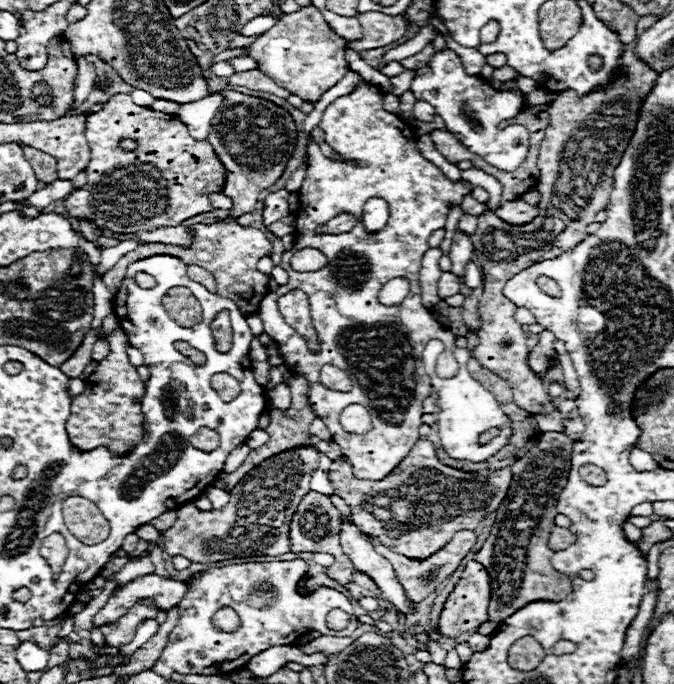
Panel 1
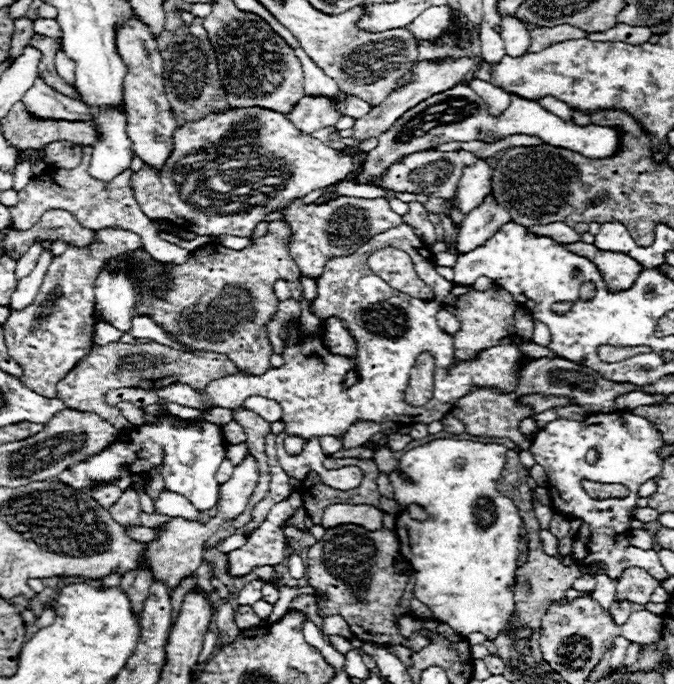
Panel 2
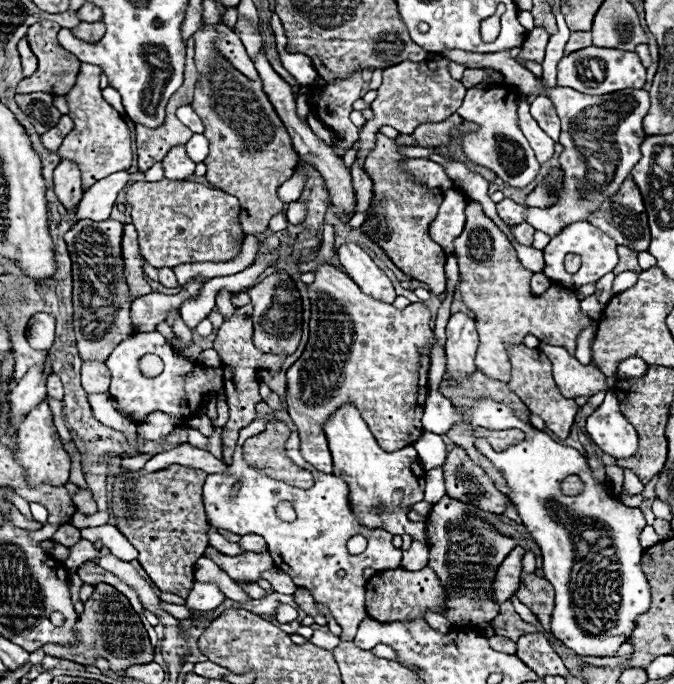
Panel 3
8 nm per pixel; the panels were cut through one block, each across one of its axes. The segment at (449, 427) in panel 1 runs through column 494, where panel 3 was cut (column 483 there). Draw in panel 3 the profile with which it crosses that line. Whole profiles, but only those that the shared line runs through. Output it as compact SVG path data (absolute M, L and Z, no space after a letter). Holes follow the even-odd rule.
M482 398L468 410L468 416L472 426L488 430L520 428L524 432L524 442L504 452L492 450L486 438L476 440L476 448L506 476L512 490L510 498L516 504L522 524L542 550L544 578L556 590L556 604L552 612L554 636L580 656L614 656L630 638L638 616L650 606L650 584L640 568L644 548L638 544L638 536L646 526L642 512L628 506L618 508L618 502L612 498L608 486L592 478L586 458L578 450L562 446L548 434L518 420L508 406ZM570 474L578 474L584 482L582 492L576 496L564 496L560 492L560 482ZM608 532L618 532L618 540L608 542Z

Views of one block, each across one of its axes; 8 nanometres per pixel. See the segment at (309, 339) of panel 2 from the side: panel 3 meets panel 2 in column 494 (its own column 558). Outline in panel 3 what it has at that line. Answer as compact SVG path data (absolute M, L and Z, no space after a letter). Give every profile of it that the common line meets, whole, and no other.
M540 344L540 350L554 364L554 380L562 396L566 398L594 396L596 392L606 390L606 376L602 376L596 366L580 364L576 356L558 346Z

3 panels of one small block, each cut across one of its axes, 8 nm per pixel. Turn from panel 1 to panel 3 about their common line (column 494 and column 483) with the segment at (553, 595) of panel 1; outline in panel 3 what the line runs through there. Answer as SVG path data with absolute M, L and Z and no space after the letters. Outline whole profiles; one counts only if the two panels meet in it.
M444 496L434 504L426 520L426 544L428 544L428 566L436 572L444 586L446 602L442 616L452 624L482 624L498 616L500 606L494 602L494 578L502 560L516 546L516 540L498 532L496 526L486 524L478 516L478 508L464 504L450 496Z

